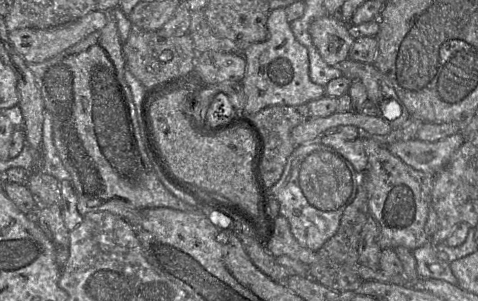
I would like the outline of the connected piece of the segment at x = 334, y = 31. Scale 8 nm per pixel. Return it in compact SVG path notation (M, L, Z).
M324 16L315 19L309 33L322 59L330 66L338 65L349 58L349 51L355 39L348 32L348 25L338 16Z

